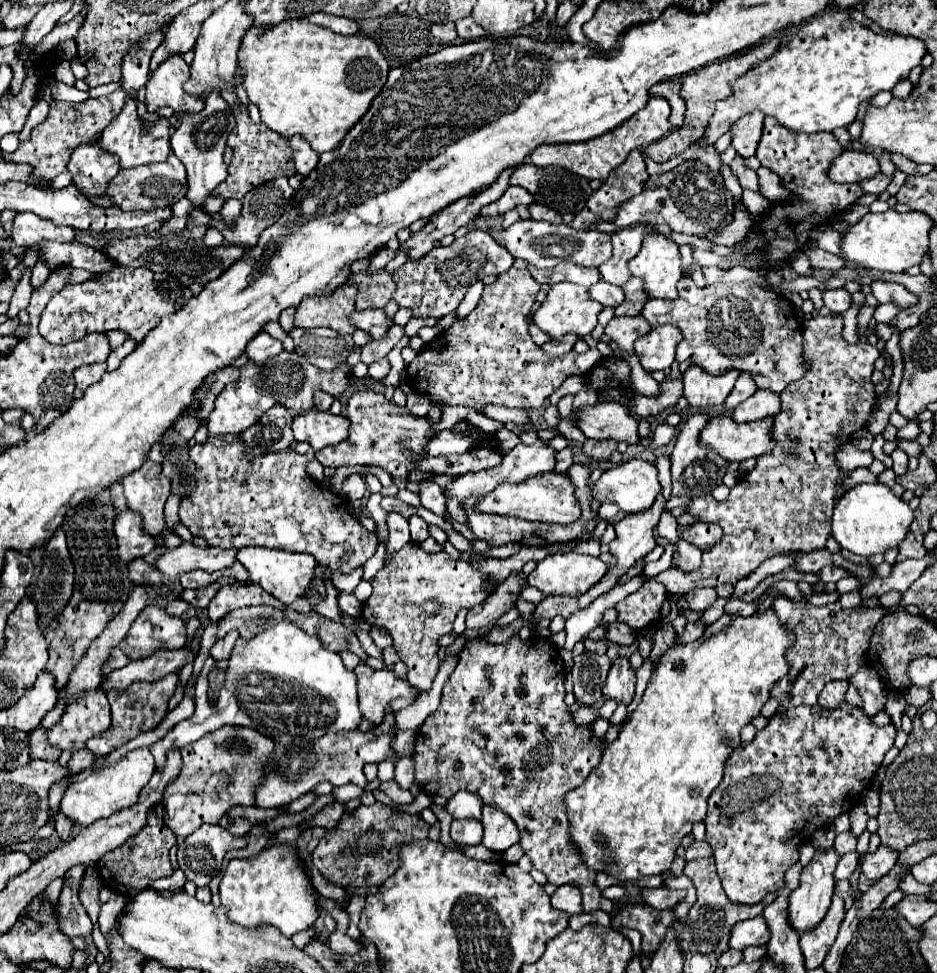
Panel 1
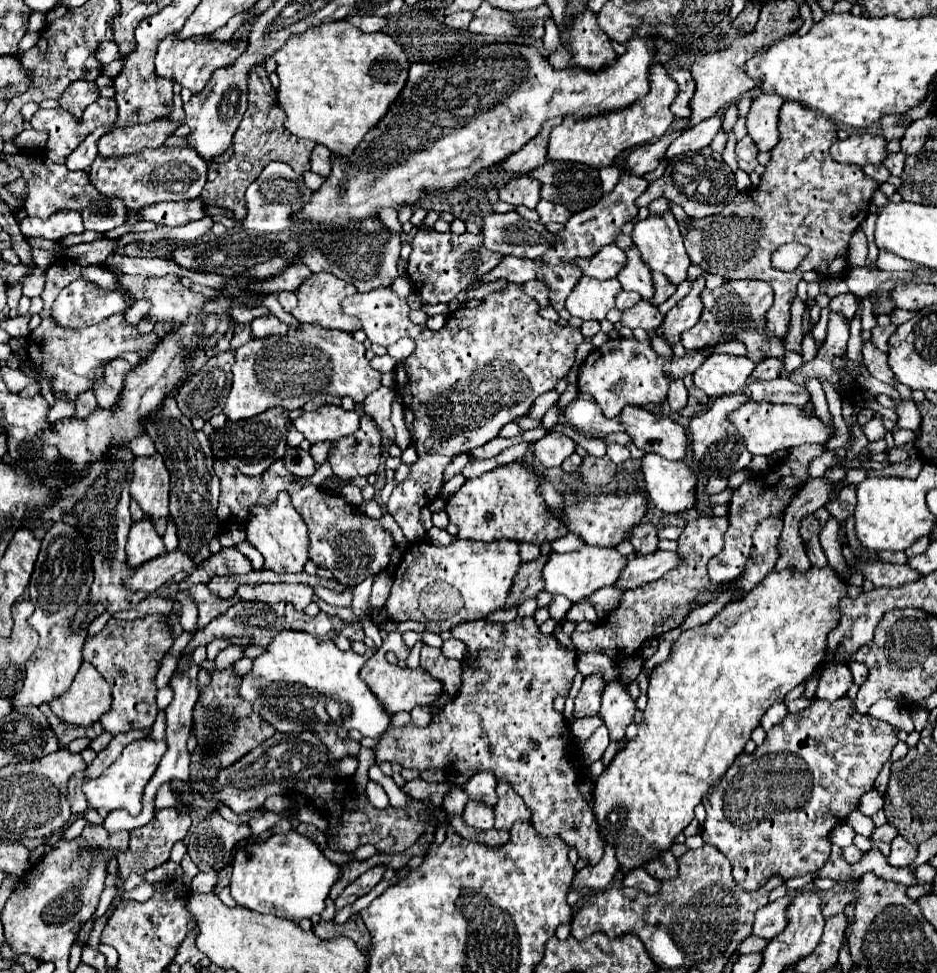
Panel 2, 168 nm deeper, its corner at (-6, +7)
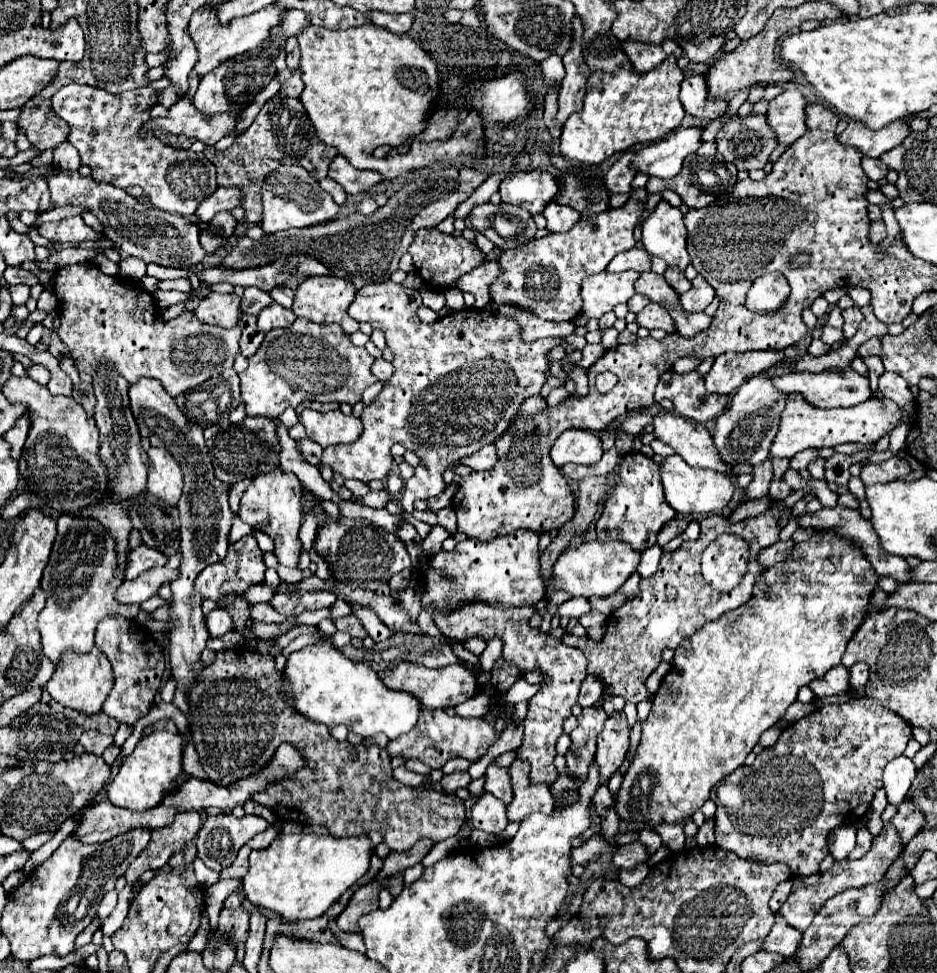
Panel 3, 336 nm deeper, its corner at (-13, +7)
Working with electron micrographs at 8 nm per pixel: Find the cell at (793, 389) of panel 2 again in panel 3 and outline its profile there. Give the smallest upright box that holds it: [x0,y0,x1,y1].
[771,369,871,409]

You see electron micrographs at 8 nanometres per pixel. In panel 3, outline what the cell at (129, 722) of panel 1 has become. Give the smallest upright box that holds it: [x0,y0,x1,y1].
[95,617,167,725]

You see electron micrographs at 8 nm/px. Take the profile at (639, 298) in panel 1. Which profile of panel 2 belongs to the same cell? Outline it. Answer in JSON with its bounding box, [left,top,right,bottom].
[652,273,678,305]

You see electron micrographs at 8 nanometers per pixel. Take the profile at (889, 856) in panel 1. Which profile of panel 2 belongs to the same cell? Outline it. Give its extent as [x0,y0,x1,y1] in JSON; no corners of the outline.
[888,837,918,867]

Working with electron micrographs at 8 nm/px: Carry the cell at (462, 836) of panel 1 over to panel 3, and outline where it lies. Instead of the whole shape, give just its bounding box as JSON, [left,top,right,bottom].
[471,793,507,835]

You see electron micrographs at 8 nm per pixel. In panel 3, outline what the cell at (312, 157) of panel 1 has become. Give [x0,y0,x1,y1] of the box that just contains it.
[329,155,381,195]

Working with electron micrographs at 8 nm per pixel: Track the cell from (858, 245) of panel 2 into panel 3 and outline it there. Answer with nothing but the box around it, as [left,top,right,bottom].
[869,221,885,243]

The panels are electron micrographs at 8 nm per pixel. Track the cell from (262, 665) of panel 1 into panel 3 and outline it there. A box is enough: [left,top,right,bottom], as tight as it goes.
[281,641,419,739]

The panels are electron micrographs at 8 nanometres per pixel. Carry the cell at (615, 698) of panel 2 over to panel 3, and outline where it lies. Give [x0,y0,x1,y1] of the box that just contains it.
[597,711,631,783]

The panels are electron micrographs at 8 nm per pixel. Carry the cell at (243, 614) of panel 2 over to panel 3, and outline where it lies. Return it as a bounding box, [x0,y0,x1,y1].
[335,615,367,639]

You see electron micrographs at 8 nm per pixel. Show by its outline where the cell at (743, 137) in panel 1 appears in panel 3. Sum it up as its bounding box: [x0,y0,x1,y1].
[767,91,805,147]

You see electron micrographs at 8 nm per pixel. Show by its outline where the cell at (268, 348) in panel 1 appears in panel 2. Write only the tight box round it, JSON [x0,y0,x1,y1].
[252,315,288,337]

